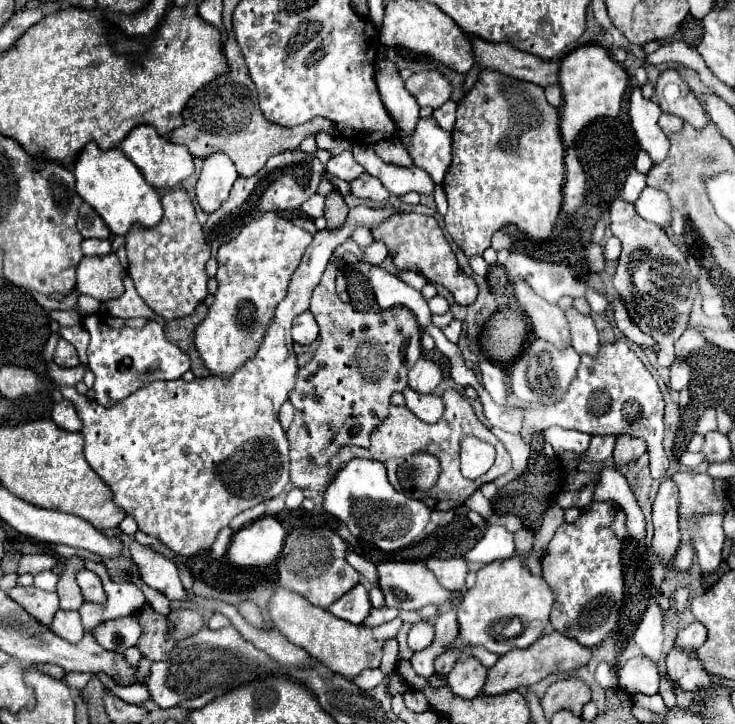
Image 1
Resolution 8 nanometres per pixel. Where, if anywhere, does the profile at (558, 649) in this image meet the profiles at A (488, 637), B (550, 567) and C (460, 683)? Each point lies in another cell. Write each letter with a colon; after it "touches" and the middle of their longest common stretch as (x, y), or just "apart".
A: touches (522, 648)
B: touches (572, 638)
C: touches (485, 680)

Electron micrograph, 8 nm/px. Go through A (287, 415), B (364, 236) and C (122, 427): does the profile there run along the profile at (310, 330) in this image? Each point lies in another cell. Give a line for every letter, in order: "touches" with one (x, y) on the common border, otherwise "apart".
A: apart
B: apart
C: touches (291, 325)

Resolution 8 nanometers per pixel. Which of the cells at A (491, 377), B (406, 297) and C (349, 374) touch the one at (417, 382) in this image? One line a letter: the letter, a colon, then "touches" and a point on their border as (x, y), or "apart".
A: apart
B: apart
C: touches (409, 371)

